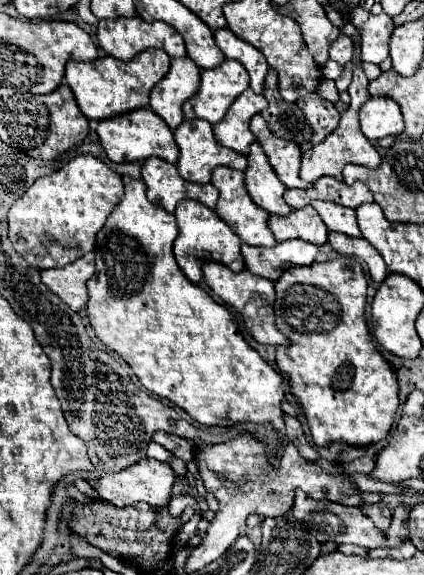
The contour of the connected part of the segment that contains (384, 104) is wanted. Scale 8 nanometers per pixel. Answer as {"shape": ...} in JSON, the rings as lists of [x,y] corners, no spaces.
{"shape":[[[370,97],[360,109],[362,133],[370,139],[382,139],[388,135],[402,135],[404,119],[396,101],[386,97]]]}

